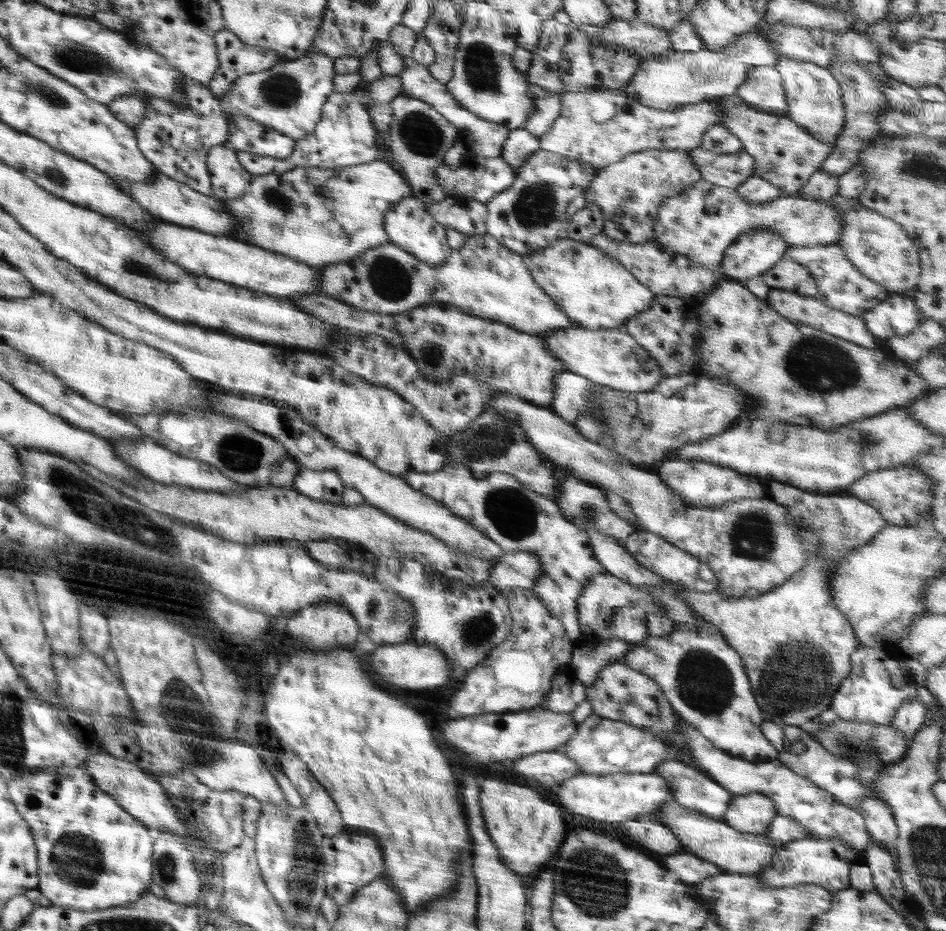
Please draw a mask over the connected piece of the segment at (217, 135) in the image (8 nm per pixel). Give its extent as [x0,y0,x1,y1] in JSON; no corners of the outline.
[135,75,228,195]

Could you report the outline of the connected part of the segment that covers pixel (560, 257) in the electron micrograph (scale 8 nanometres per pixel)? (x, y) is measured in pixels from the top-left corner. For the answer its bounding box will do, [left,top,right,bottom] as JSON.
[523,237,656,330]

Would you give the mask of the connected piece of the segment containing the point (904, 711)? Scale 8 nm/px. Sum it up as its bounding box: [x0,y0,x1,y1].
[890,697,928,742]

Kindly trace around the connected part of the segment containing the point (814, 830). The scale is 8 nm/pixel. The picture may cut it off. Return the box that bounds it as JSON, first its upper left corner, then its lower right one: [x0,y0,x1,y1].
[677,716,869,855]

